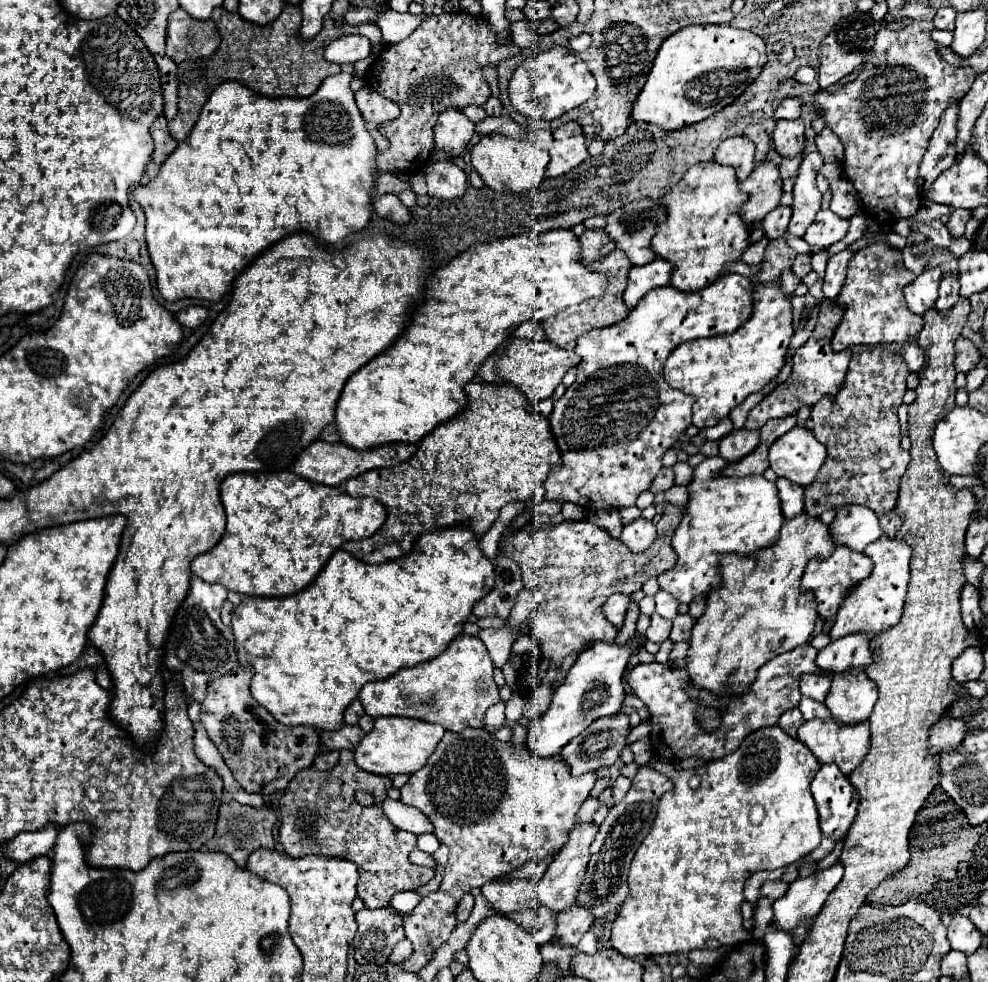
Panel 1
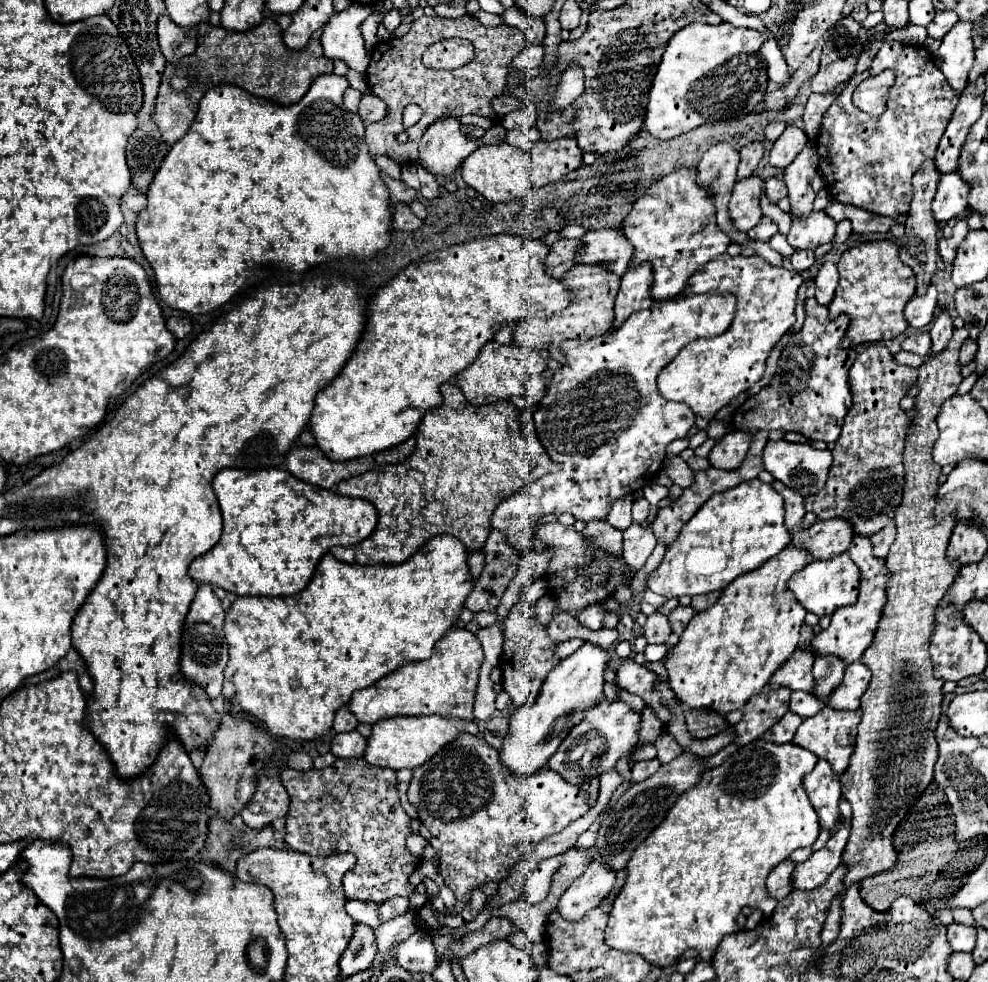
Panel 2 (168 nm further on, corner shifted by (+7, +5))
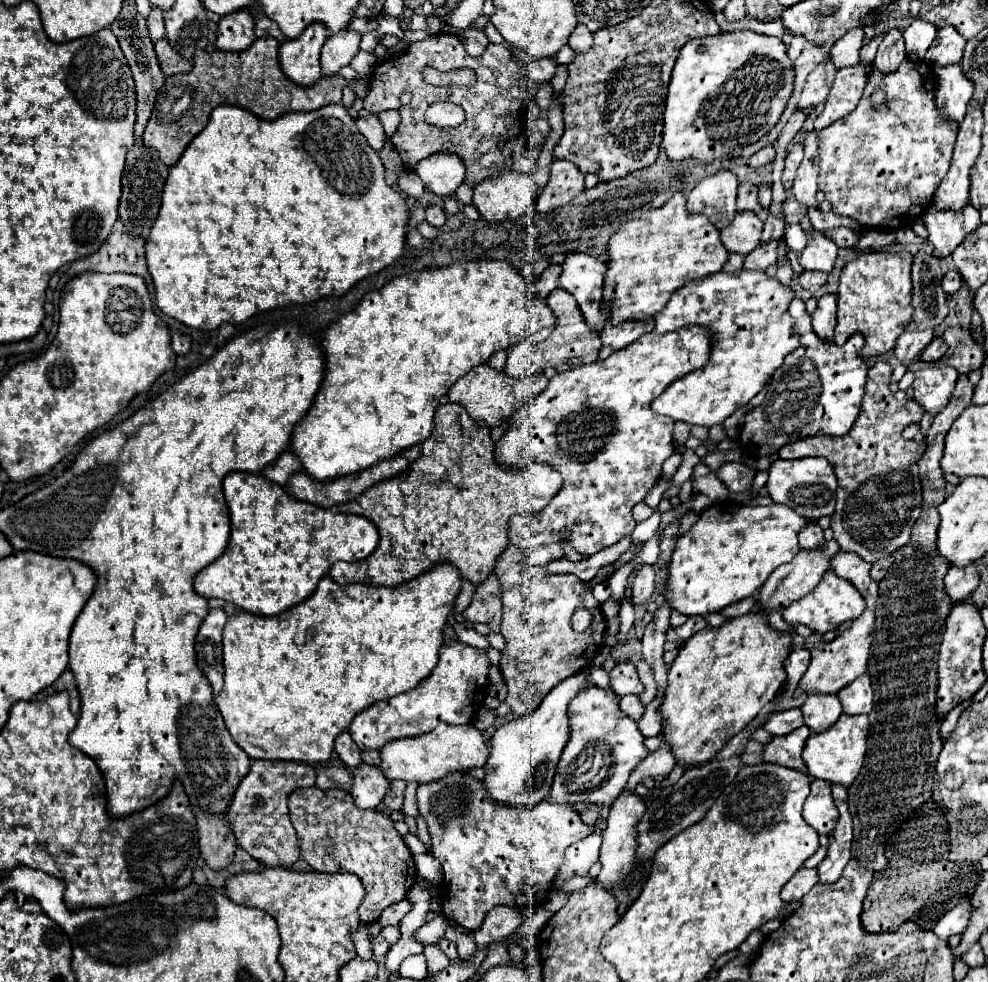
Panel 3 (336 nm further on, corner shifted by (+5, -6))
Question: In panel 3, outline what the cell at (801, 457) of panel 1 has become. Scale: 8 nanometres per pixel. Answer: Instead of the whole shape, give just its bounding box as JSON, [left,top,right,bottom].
[767,458,837,520]

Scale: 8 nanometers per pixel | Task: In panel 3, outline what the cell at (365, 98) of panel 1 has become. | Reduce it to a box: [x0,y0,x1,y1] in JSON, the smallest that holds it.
[357,114,385,150]

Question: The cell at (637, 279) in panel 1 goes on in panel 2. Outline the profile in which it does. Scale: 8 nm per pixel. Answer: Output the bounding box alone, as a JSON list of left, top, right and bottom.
[613,265,651,327]

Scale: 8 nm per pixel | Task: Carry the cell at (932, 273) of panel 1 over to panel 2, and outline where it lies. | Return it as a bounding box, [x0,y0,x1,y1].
[905,285,937,327]

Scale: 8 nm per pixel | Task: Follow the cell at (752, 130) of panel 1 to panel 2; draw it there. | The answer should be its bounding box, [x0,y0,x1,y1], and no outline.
[739,141,765,179]

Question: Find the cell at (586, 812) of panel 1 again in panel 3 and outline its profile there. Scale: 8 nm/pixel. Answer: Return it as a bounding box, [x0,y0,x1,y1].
[475,906,523,950]

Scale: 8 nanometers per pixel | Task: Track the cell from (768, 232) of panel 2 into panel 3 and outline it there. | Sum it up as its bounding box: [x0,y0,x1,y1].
[743,240,777,270]

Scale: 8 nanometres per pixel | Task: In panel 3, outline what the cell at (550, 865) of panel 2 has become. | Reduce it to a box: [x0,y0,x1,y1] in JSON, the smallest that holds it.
[555,832,601,886]

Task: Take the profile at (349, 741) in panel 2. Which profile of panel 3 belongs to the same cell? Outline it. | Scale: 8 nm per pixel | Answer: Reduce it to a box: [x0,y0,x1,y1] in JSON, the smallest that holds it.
[351,764,389,808]

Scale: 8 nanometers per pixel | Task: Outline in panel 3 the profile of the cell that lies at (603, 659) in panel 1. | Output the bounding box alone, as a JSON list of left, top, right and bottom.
[483,670,589,808]

